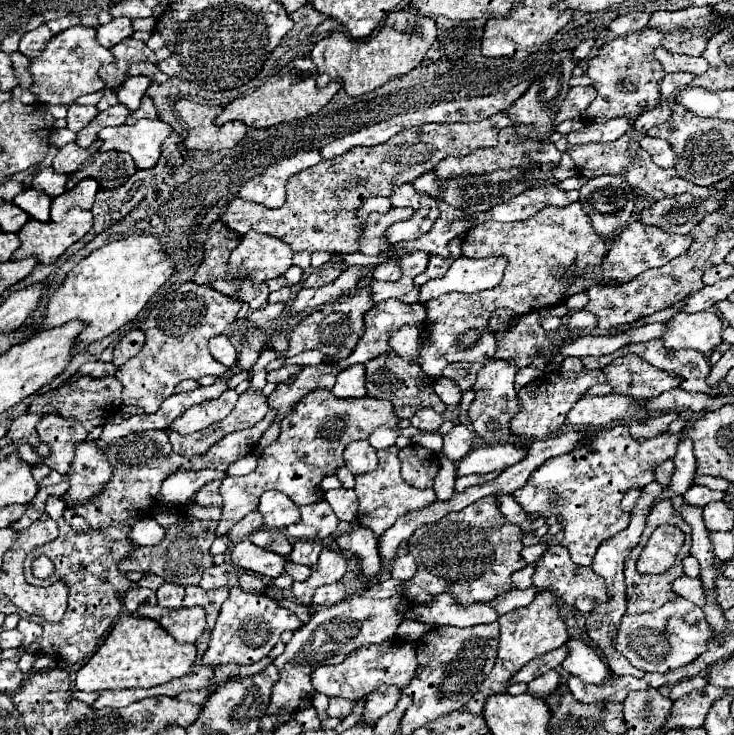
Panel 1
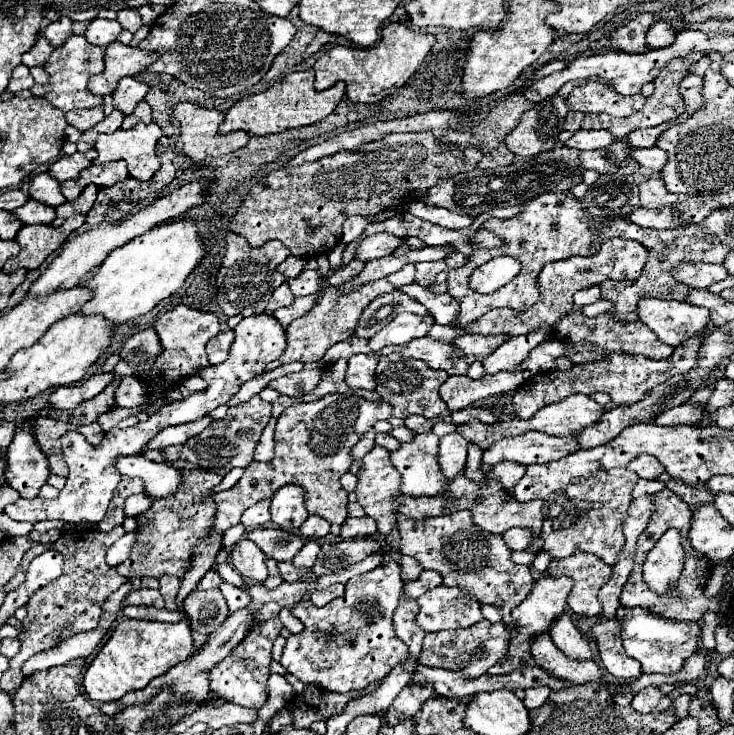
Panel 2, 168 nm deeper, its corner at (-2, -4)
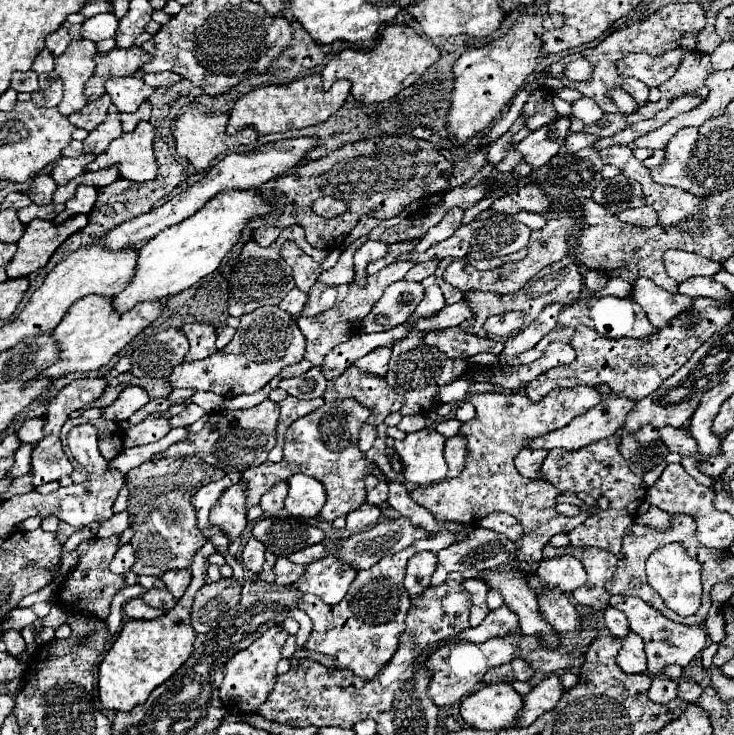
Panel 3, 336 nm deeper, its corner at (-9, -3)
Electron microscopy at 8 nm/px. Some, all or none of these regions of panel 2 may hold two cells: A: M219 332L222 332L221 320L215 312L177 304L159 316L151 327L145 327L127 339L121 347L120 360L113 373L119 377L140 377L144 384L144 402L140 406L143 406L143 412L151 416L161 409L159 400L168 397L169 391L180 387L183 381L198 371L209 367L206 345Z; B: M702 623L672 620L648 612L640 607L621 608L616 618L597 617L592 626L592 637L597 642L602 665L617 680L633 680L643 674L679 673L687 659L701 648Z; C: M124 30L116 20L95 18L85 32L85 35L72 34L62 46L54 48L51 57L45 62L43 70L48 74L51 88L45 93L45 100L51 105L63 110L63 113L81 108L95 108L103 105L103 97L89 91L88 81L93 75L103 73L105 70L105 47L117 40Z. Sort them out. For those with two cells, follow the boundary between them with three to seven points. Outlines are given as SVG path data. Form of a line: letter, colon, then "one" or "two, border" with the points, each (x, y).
A: two, border (151, 326), (158, 335), (161, 349), (151, 367), (140, 377)
B: two, border (616, 616), (621, 622), (620, 639), (622, 648), (638, 663), (643, 673)
C: two, border (85, 35), (84, 37), (88, 41), (104, 48)

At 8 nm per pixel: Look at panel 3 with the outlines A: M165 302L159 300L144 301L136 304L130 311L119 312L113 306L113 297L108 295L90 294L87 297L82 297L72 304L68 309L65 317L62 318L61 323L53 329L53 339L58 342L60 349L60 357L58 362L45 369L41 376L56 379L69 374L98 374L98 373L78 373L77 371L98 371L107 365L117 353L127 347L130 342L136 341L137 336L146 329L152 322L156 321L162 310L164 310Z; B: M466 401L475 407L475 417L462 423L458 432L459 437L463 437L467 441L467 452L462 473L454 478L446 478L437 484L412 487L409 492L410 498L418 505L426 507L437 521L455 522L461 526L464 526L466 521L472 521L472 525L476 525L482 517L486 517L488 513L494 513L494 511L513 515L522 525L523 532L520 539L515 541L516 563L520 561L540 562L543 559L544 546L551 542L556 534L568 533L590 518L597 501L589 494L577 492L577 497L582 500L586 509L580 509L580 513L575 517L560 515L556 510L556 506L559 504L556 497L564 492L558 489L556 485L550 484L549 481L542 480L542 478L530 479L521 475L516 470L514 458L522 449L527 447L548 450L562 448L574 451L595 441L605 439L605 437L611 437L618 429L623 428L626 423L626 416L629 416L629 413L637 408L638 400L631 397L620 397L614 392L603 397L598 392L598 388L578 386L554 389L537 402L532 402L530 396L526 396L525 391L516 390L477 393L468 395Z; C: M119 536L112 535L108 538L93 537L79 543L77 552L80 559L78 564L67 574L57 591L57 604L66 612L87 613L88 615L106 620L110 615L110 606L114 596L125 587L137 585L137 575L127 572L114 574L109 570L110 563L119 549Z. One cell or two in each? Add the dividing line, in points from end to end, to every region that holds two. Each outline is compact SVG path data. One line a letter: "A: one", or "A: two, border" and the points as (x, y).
A: one
B: two, border (603, 398), (584, 412), (575, 416), (564, 426), (535, 437), (528, 446)
C: one

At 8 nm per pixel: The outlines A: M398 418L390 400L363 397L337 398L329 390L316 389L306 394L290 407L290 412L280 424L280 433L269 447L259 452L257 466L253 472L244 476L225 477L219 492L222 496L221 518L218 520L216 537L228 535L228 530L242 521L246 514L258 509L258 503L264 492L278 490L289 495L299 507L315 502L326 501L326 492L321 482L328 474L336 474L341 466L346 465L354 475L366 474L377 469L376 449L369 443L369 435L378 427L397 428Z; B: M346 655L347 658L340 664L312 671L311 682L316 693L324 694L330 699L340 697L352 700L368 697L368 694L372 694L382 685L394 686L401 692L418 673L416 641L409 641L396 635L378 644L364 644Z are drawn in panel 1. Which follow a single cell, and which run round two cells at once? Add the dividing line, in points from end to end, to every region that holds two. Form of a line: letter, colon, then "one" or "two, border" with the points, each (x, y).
A: two, border (367, 440), (356, 439), (344, 448), (344, 464)
B: one

